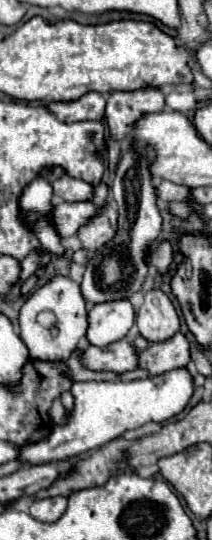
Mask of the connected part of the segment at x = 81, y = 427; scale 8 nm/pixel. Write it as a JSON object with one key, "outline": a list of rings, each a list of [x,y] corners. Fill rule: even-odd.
{"outline":[[[185,368],[171,370],[161,376],[131,382],[75,382],[71,388],[75,396],[75,408],[65,424],[57,424],[49,438],[23,446],[17,460],[23,466],[39,466],[49,462],[61,462],[67,458],[83,456],[97,446],[103,446],[119,438],[127,430],[135,430],[147,422],[165,422],[177,416],[193,394],[193,378]]]}

